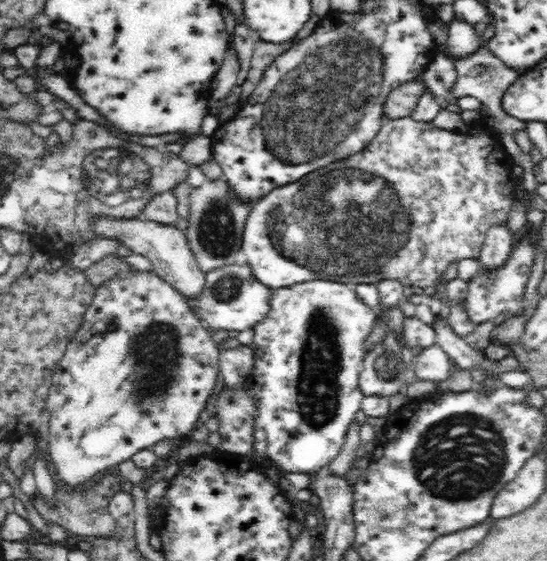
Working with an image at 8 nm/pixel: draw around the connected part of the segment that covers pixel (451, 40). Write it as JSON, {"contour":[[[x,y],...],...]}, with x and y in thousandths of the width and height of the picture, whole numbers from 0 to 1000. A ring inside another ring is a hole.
{"contour":[[[830,30],[830,34],[815,45],[815,53],[815,86],[819,86],[815,93],[819,93],[819,102],[823,102],[826,109],[868,93],[878,82],[878,64],[870,62],[867,45],[859,45]]]}

